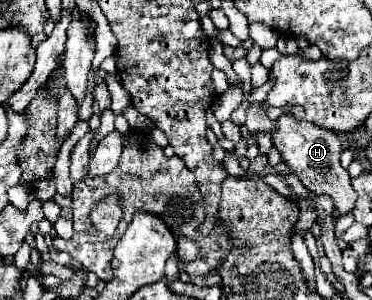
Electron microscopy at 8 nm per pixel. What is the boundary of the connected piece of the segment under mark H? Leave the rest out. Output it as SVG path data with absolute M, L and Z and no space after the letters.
M280 117L278 129L272 133L272 141L276 149L282 153L282 159L292 169L292 173L304 183L304 187L316 195L328 195L334 201L334 217L340 219L342 215L354 209L356 191L350 185L348 171L340 165L342 141L338 133L322 129L308 121L296 121L294 117Z

